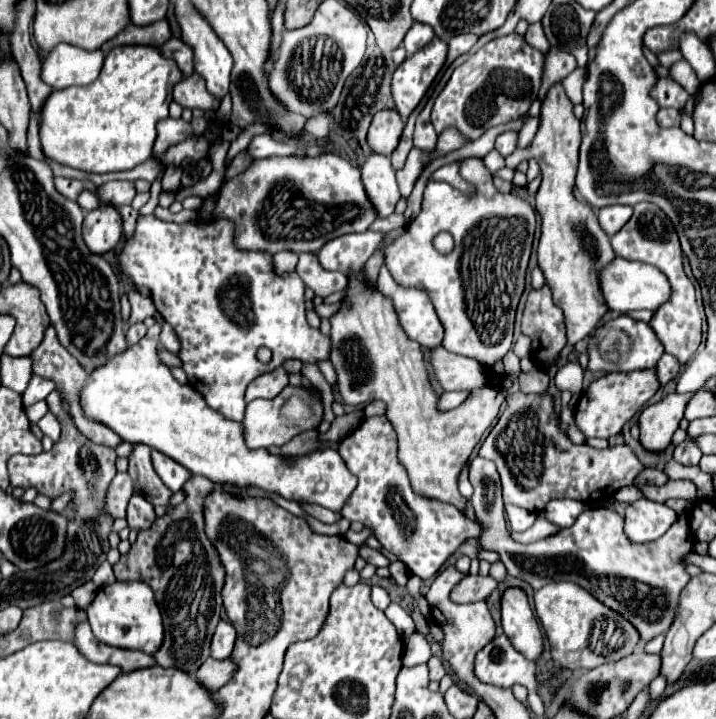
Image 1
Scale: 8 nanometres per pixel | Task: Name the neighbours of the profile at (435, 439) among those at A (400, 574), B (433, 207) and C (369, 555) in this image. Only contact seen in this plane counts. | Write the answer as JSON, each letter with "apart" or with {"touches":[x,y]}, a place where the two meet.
{"A":"apart","B":{"touches":[348,273]},"C":"apart"}

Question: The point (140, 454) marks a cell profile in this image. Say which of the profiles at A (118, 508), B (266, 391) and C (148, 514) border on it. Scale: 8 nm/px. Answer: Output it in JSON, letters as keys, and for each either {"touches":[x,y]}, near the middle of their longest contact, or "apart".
{"A":{"touches":[132,480]},"B":"apart","C":{"touches":[145,497]}}

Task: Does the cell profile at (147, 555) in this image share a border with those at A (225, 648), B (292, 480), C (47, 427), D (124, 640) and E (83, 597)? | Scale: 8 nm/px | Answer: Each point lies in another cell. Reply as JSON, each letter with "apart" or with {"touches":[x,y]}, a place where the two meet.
{"A":{"touches":[212,637]},"B":{"touches":[205,477]},"C":"apart","D":{"touches":[154,598]},"E":"apart"}

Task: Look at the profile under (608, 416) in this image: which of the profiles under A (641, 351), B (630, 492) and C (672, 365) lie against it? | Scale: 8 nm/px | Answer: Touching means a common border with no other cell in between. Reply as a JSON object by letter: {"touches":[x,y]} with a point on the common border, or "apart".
{"A":{"touches":[631,370]},"B":"apart","C":{"touches":[658,377]}}

